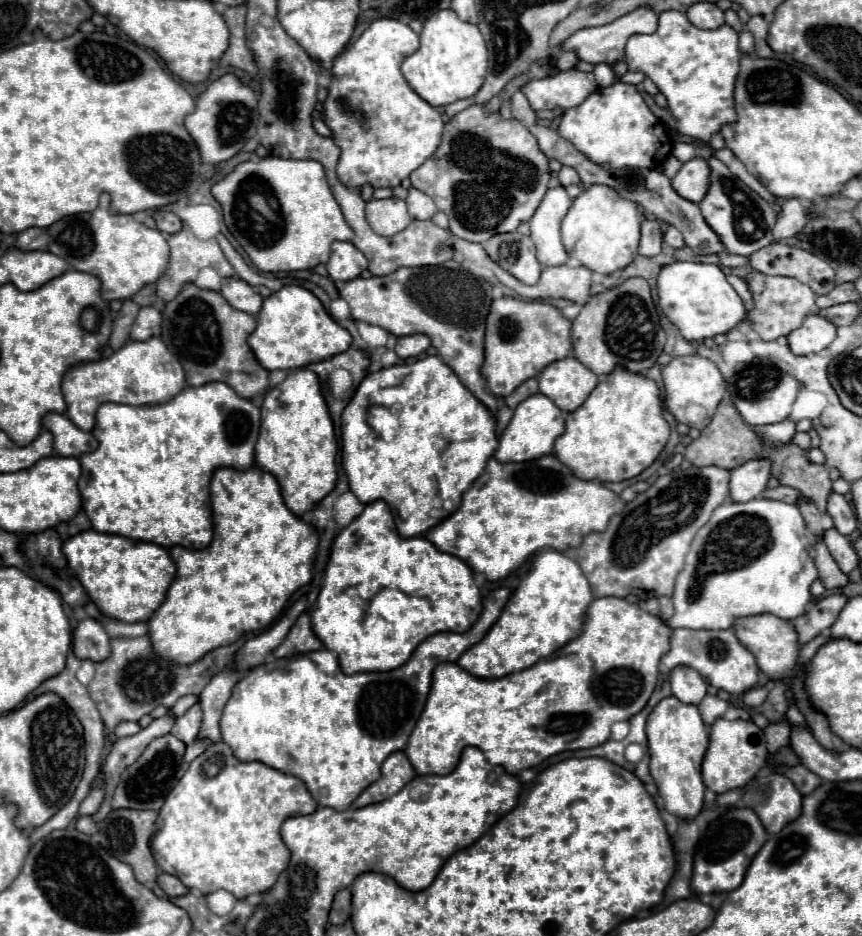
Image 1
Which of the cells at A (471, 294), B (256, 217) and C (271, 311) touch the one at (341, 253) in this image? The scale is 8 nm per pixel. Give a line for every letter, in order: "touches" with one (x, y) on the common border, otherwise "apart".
A: touches (351, 279)
B: touches (331, 245)
C: apart

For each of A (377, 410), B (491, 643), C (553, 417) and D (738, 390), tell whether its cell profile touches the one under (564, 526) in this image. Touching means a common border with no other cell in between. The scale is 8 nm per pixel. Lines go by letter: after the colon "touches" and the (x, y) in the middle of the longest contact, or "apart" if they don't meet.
A: touches (461, 498)
B: touches (552, 548)
C: touches (521, 461)
D: apart

